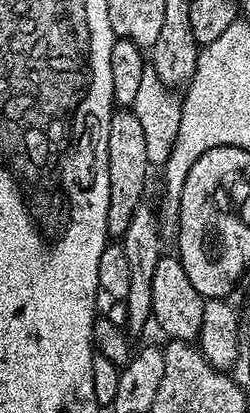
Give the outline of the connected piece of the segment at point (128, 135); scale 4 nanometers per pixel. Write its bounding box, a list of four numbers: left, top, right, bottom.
[106,107,152,239]

